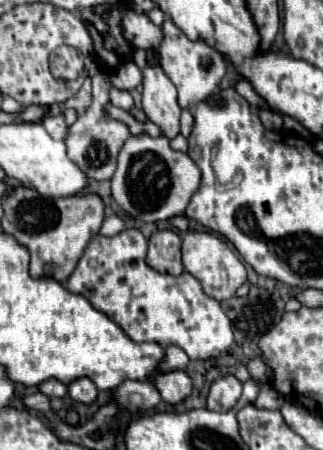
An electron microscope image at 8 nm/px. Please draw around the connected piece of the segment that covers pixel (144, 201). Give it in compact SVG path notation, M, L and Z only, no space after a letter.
M129 137L119 151L117 171L111 177L113 199L135 219L153 223L173 215L183 215L191 197L201 185L201 171L195 161L181 151L169 147L165 137Z

